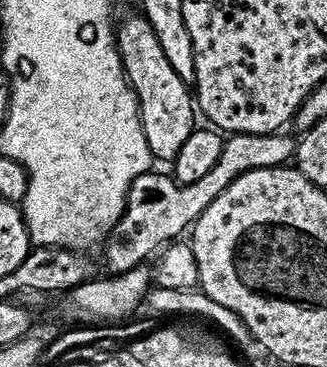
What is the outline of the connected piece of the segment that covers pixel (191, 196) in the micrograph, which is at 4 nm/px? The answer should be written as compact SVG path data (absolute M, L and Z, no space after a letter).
M285 132L267 135L243 135L232 133L221 145L219 162L199 178L199 182L178 184L172 175L156 170L139 174L135 182L131 182L129 193L125 195L125 209L117 223L109 229L109 235L103 241L105 248L105 264L110 273L126 272L144 265L145 259L154 252L160 253L170 242L176 241L182 234L188 233L194 222L231 186L239 173L251 168L280 167L288 163L296 153L296 139Z

